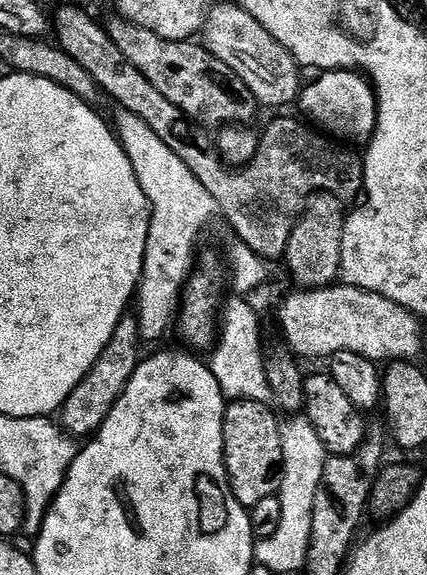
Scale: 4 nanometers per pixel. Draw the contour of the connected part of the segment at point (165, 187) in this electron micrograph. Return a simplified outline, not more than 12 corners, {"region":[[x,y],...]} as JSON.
{"region":[[124,110],[115,135],[151,209],[135,315],[174,327],[219,209],[187,162]]}

